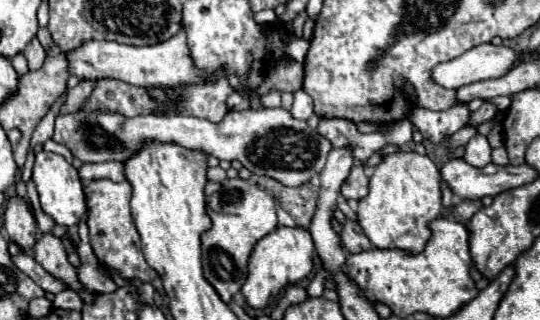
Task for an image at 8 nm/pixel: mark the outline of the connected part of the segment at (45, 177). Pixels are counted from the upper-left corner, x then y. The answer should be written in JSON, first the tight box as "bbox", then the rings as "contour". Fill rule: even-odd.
{"bbox":[33,150,87,226],"contour":[[[41,150],[37,156],[35,156],[35,166],[33,166],[33,182],[37,186],[37,192],[39,192],[39,202],[41,202],[41,210],[45,214],[49,214],[55,224],[61,224],[61,226],[73,226],[77,224],[87,206],[85,206],[85,196],[83,196],[83,186],[81,186],[81,180],[79,180],[79,174],[77,170],[59,154],[51,154],[51,152],[45,152]]]}

